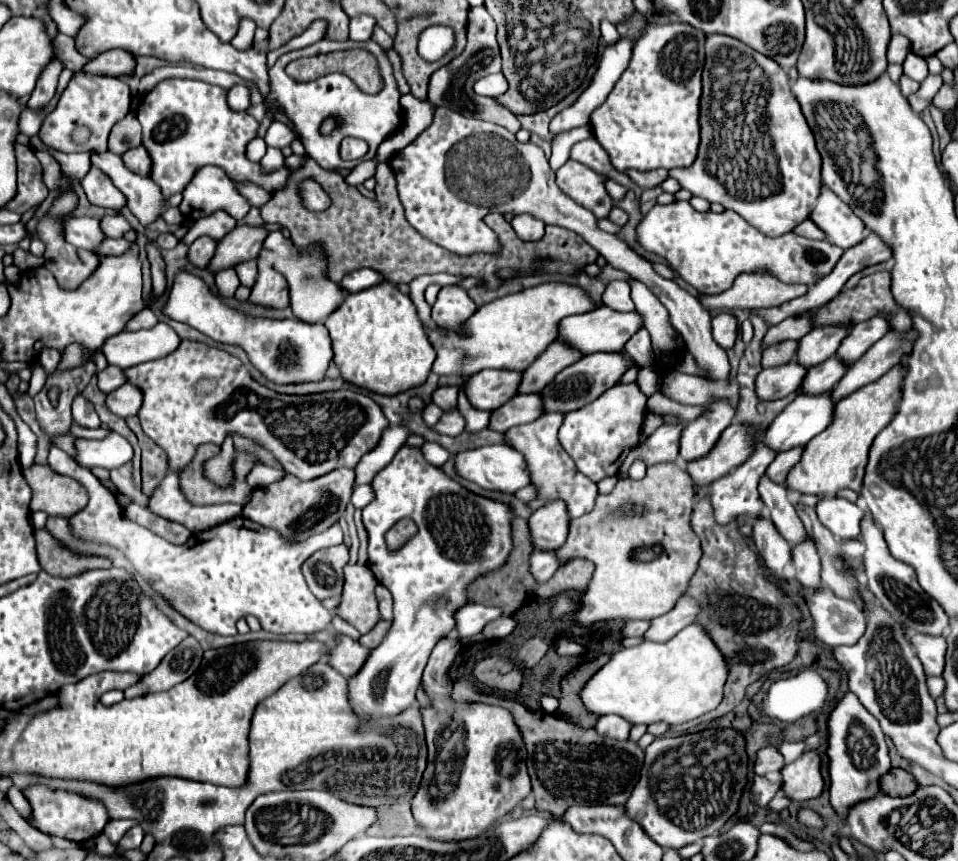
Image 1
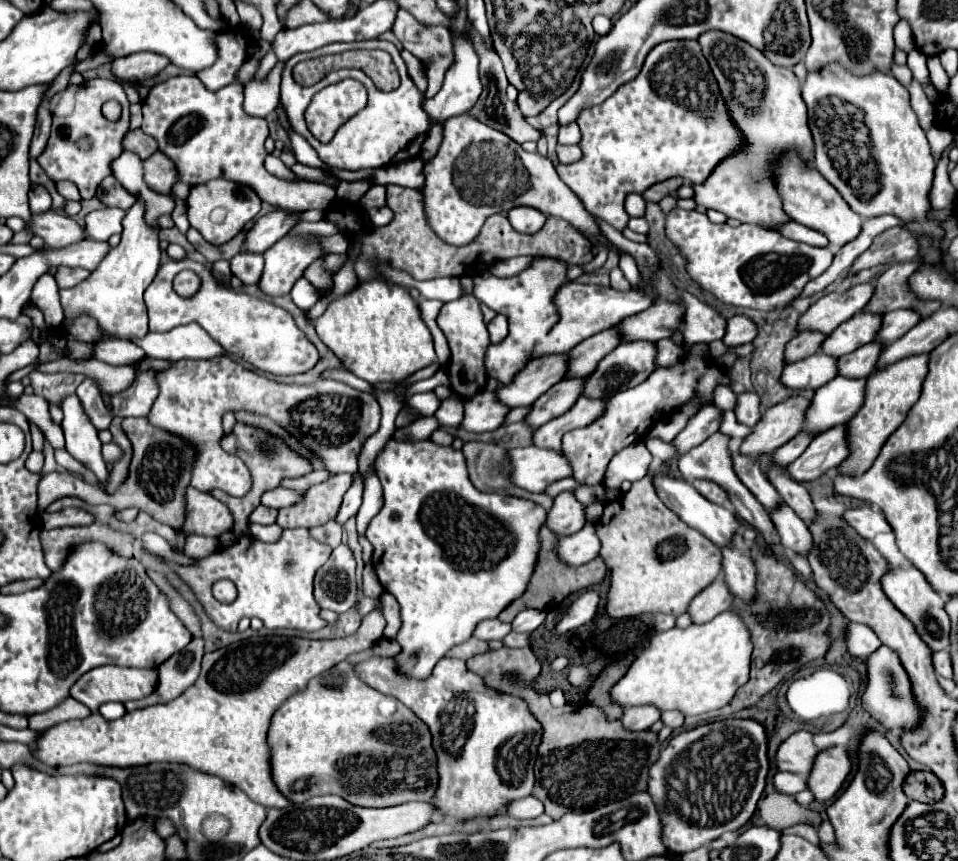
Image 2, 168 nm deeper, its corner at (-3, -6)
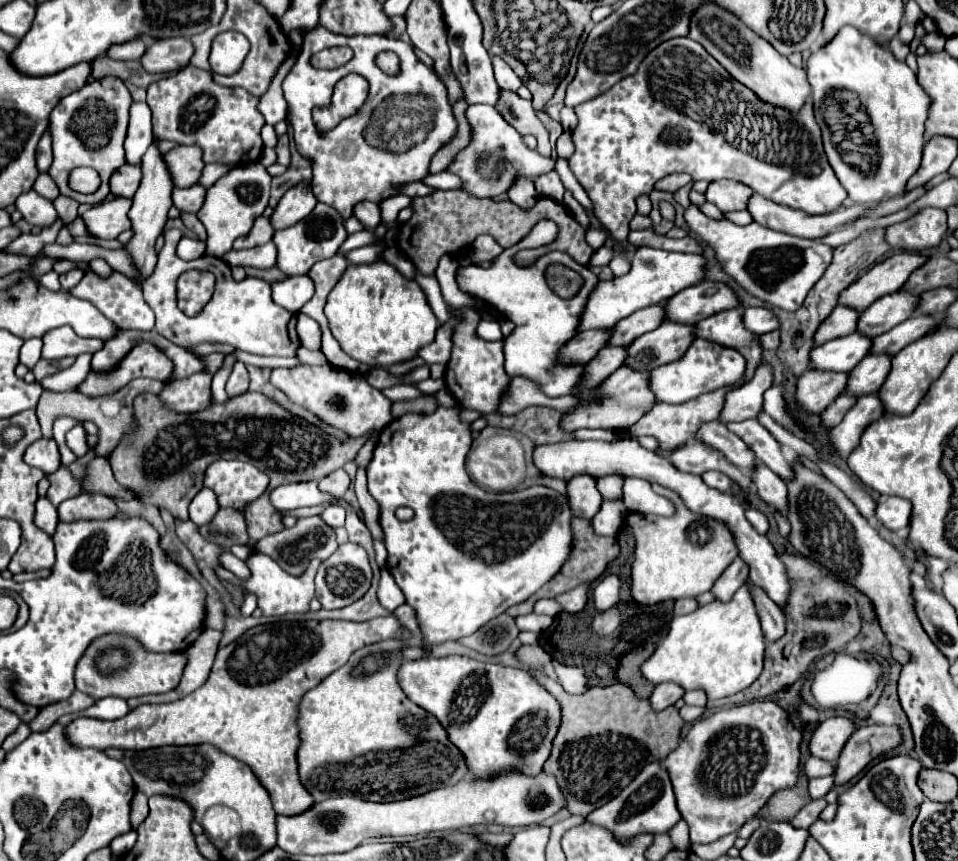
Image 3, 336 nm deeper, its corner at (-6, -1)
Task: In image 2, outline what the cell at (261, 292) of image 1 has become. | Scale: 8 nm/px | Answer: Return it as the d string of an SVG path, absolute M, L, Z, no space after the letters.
M288 234L264 252L266 266L260 278L260 288L270 296L286 296L294 282L302 278L304 270L324 256L326 252L322 250L320 236Z

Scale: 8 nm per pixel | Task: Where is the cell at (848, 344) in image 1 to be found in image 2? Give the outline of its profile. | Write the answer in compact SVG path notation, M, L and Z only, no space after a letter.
M894 310L884 314L882 328L878 332L878 340L884 344L892 344L894 340L902 338L910 328L920 322L920 314L916 310Z

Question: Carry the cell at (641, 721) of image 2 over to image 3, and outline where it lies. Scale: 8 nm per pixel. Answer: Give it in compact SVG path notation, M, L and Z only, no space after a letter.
M661 683L653 689L649 703L653 705L653 711L661 711L661 709L667 709L669 705L675 705L683 697L683 693L685 691L675 683Z

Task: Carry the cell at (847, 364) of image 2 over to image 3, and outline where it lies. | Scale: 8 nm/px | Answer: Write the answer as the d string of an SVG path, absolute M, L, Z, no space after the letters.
M913 315L911 319L903 321L901 325L893 327L891 331L887 331L883 335L877 335L873 339L873 345L871 345L869 353L889 353L889 357L893 357L905 345L921 339L937 323L939 321L929 317L929 315Z

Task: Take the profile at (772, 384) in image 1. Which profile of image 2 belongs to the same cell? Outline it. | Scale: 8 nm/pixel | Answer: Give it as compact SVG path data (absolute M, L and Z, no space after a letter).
M818 352L814 356L802 358L798 362L786 364L782 372L782 382L794 390L818 390L826 382L838 376L838 358Z

